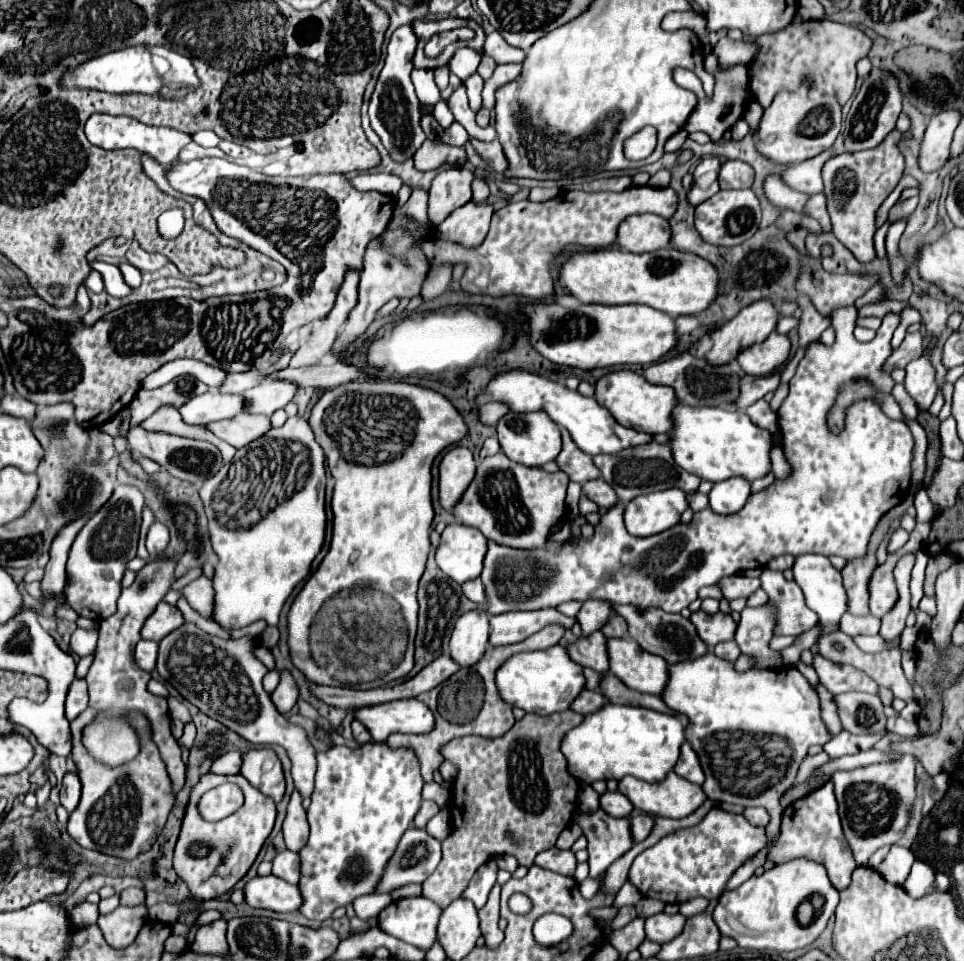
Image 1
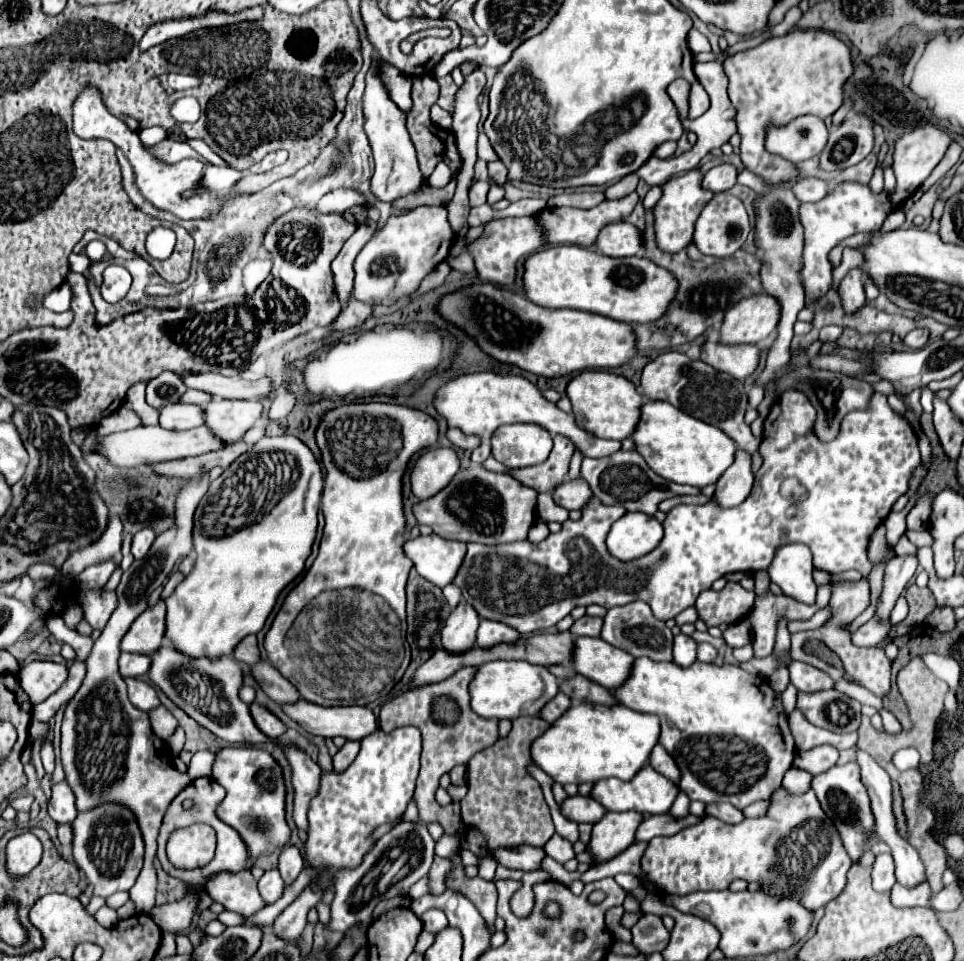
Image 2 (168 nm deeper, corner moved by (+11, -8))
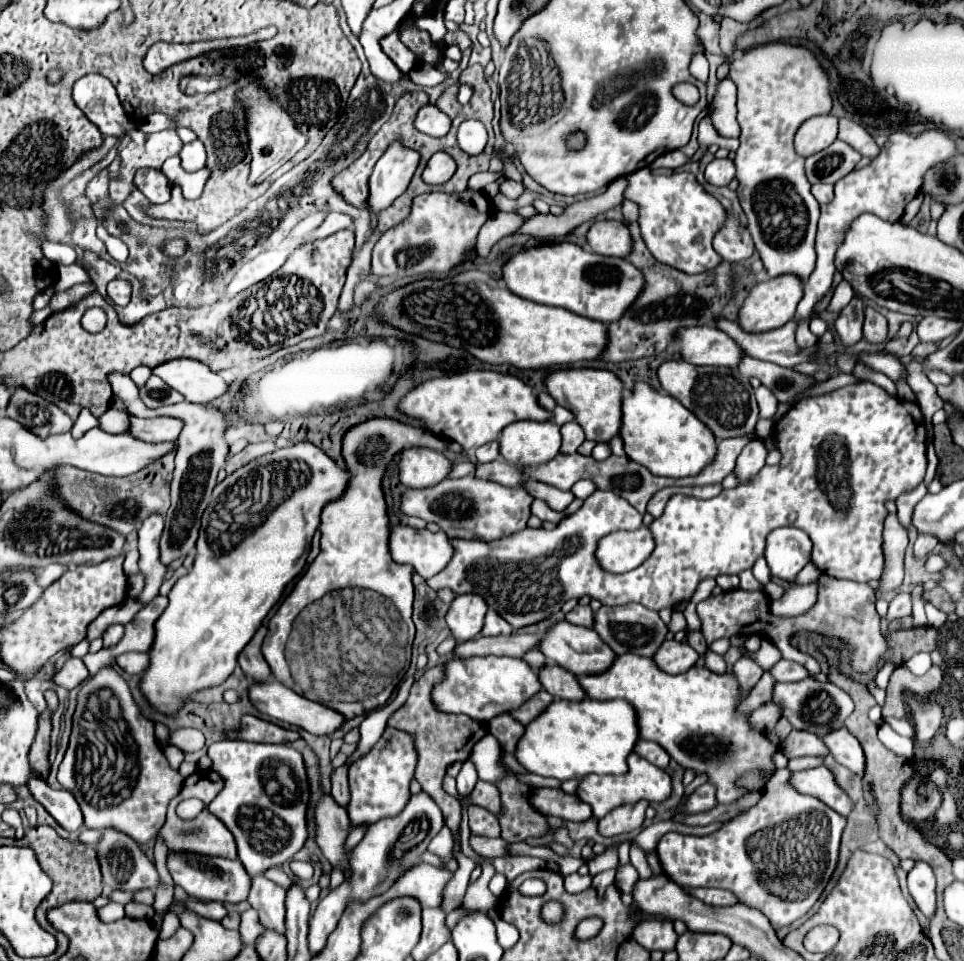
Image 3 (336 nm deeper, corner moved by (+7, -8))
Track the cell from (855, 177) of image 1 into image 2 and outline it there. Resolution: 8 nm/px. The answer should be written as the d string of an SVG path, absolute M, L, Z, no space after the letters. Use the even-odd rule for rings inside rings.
M853 269L845 275L845 279L839 285L839 295L843 303L843 311L847 315L857 313L865 305L865 293L863 293L863 273L861 269Z

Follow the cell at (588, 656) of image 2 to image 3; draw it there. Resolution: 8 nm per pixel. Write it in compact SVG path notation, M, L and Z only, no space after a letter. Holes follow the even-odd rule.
M567 621L557 623L543 637L539 649L545 653L549 663L561 665L563 669L567 669L567 671L571 671L575 675L599 675L599 673L605 673L615 661L613 649L609 649L609 645L605 645L605 641L601 641L601 637L593 629L577 627L577 625L571 625Z

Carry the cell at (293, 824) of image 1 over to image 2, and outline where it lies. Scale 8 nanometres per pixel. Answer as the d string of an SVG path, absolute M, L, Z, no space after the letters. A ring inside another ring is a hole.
M287 845L287 849L279 853L279 873L285 881L285 887L289 887L297 879L301 869L303 869L303 859L299 849L293 845Z

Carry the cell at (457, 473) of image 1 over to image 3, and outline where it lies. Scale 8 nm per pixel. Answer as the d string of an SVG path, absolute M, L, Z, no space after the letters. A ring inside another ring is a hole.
M405 449L399 463L399 479L405 487L425 489L447 479L453 465L451 459L433 449Z

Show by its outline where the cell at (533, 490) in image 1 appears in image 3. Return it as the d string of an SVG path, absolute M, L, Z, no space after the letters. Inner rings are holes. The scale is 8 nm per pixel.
M459 477L445 479L427 489L407 489L403 493L401 509L405 515L415 515L437 523L451 539L473 537L481 541L493 541L525 529L531 517L531 503L533 495L525 493L523 487L505 487L479 477Z

